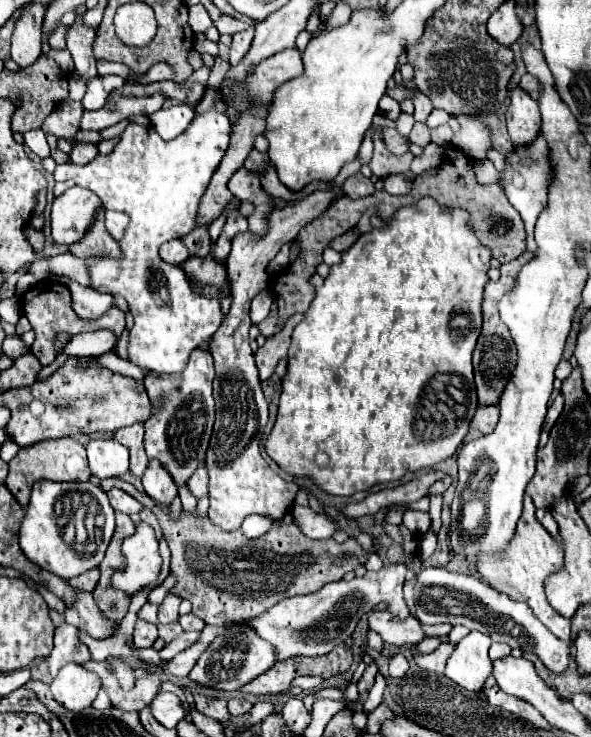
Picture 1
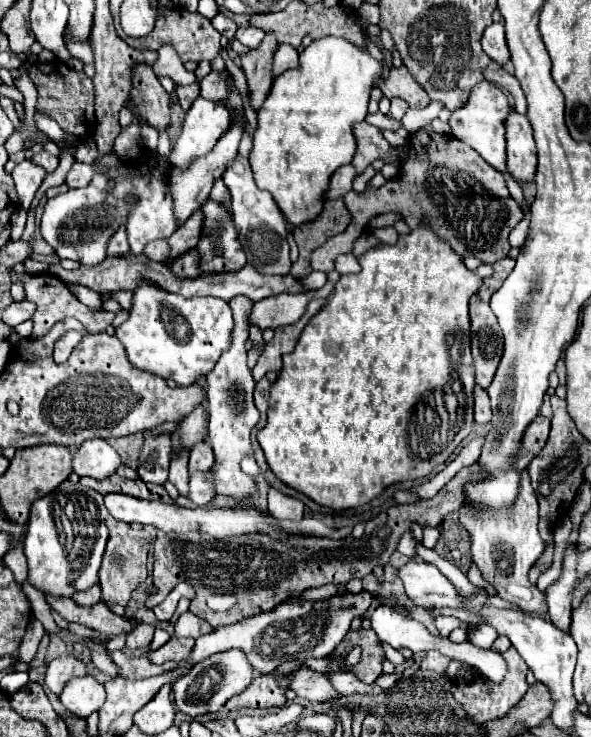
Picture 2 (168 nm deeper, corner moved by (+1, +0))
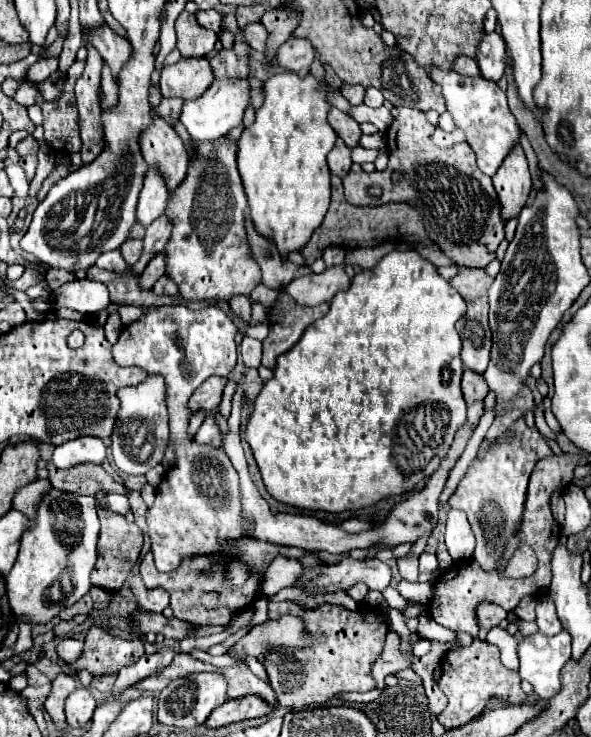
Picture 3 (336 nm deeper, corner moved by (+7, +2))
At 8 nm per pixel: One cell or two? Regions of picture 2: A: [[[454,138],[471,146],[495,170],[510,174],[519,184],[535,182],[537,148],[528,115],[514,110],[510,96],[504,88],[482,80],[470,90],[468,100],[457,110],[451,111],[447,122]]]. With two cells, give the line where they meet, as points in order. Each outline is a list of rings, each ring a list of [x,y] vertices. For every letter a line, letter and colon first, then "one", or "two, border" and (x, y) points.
A: two, border (514, 112), (504, 122), (505, 170)

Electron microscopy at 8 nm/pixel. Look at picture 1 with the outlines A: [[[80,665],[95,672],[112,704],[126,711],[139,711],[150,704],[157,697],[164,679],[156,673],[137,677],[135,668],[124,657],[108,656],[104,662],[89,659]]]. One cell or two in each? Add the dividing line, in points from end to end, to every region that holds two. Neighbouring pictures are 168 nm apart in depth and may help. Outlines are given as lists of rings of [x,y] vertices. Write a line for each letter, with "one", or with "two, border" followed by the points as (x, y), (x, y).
A: two, border (106, 661), (107, 670), (116, 677), (123, 689), (130, 689), (138, 677)

